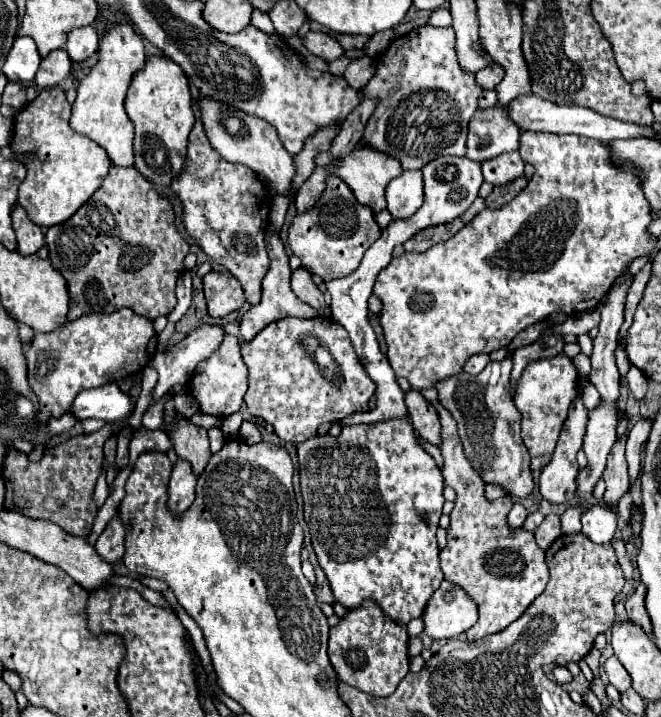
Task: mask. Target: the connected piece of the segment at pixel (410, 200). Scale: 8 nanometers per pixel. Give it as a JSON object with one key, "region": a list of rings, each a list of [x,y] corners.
{"region":[[[404,171],[400,177],[392,179],[386,187],[386,201],[394,219],[412,217],[424,201],[422,171]]]}

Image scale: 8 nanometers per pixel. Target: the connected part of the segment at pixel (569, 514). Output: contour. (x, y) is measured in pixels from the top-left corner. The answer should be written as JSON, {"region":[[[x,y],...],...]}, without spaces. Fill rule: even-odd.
{"region":[[[574,507],[574,509],[568,509],[560,519],[562,519],[562,531],[564,533],[580,533],[580,515],[582,515],[582,509]]]}

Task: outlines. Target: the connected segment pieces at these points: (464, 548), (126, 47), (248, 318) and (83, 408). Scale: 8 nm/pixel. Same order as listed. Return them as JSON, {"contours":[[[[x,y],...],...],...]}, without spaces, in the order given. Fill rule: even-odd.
{"contours":[[[[434,401],[432,405],[439,413],[444,439],[440,445],[444,455],[442,475],[446,485],[456,491],[454,511],[450,513],[448,545],[440,551],[440,569],[444,579],[464,587],[464,591],[476,599],[480,619],[466,631],[466,635],[468,641],[478,641],[486,635],[506,629],[528,609],[528,605],[544,591],[548,583],[548,565],[544,559],[544,549],[536,545],[534,533],[524,529],[512,531],[506,525],[506,515],[512,509],[512,499],[500,497],[490,503],[484,497],[484,483],[480,483],[480,477],[476,471],[472,471],[472,465],[468,465],[464,449],[460,447],[456,421],[440,401]]],[[[122,23],[122,25],[114,25],[104,35],[98,53],[100,53],[100,61],[96,63],[96,67],[92,67],[92,71],[80,81],[76,89],[78,97],[72,105],[70,127],[90,137],[98,145],[102,145],[114,165],[130,167],[134,165],[134,151],[132,151],[134,125],[124,111],[124,99],[132,77],[140,71],[140,67],[144,67],[146,61],[144,43],[128,23]]],[[[268,223],[268,227],[266,227],[266,249],[268,249],[268,255],[270,255],[270,269],[268,269],[268,273],[266,273],[266,277],[264,277],[264,283],[262,283],[262,301],[260,301],[258,305],[250,307],[250,309],[242,315],[242,321],[240,321],[240,337],[246,339],[246,341],[254,339],[268,323],[278,321],[278,319],[288,317],[288,315],[290,315],[290,317],[302,317],[302,319],[306,319],[306,317],[328,317],[328,315],[330,315],[330,309],[328,309],[328,307],[322,309],[322,311],[316,311],[314,307],[302,303],[302,301],[294,295],[294,291],[290,289],[290,275],[292,275],[292,269],[290,269],[290,265],[288,265],[288,253],[286,253],[286,249],[284,249],[284,243],[282,243],[280,235],[272,229],[270,223]]],[[[106,383],[94,389],[80,391],[80,395],[76,395],[70,407],[70,413],[78,421],[98,417],[112,423],[116,419],[128,421],[128,417],[132,415],[132,409],[134,409],[132,399],[126,393],[122,393],[116,383]]]]}

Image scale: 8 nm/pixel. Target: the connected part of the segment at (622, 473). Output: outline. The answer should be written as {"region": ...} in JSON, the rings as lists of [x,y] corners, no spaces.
{"region":[[[626,435],[616,439],[608,463],[604,469],[604,481],[606,481],[606,493],[604,493],[604,503],[616,505],[618,499],[630,491],[630,479],[628,479],[628,469],[626,469],[626,457],[624,457],[624,445],[626,445]]]}

